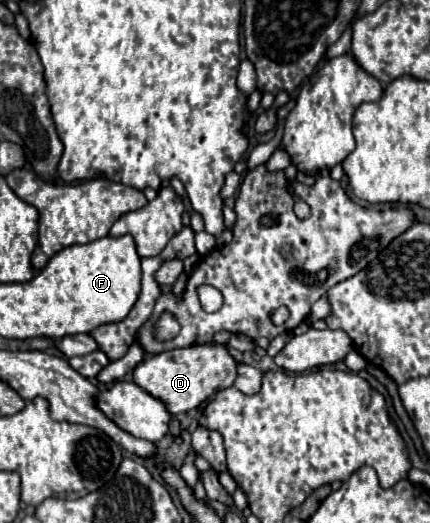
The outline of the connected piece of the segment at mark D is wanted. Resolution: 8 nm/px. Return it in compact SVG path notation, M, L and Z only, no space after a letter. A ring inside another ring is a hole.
M219 343L191 345L191 347L163 351L159 355L143 359L133 371L133 381L141 389L149 391L153 397L165 401L173 415L189 409L197 409L217 391L231 387L235 377L237 377L237 361L229 353L227 345L219 345Z

